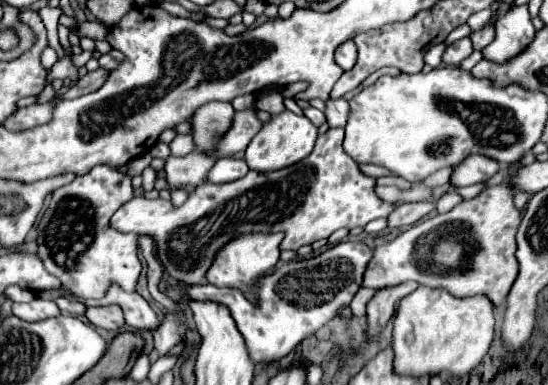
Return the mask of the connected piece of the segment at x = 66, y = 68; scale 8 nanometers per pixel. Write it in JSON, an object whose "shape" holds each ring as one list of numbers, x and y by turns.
{"shape":[[66,54,59,59,51,68,46,78,46,83,53,82,56,79,69,78,73,82,78,81,78,69,71,63,71,56]]}

